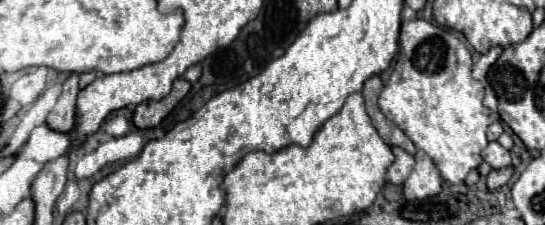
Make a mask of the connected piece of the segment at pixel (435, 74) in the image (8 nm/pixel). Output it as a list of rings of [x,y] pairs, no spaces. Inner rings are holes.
[[[422,18],[404,22],[400,32],[400,58],[386,82],[378,106],[418,150],[424,150],[442,178],[464,184],[470,170],[482,164],[480,152],[486,148],[486,130],[494,120],[490,108],[482,104],[484,84],[472,76],[472,54],[466,44]]]

